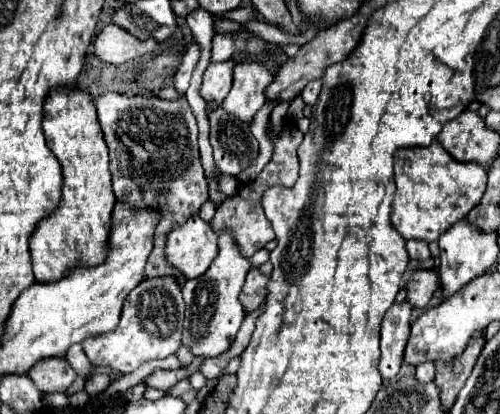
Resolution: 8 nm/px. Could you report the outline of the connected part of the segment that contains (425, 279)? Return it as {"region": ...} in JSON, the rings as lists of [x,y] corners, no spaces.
{"region":[[[416,270],[412,274],[412,278],[406,282],[406,290],[408,290],[406,300],[414,308],[426,308],[430,298],[432,298],[432,294],[438,288],[440,288],[440,280],[438,280],[436,270]]]}

